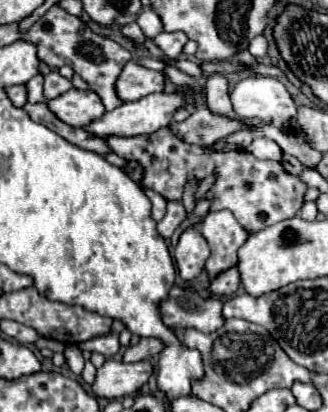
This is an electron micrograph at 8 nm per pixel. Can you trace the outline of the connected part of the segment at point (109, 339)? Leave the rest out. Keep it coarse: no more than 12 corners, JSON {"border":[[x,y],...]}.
{"border":[[113,321],[111,331],[79,343],[85,351],[113,357],[119,351],[121,321]]}

